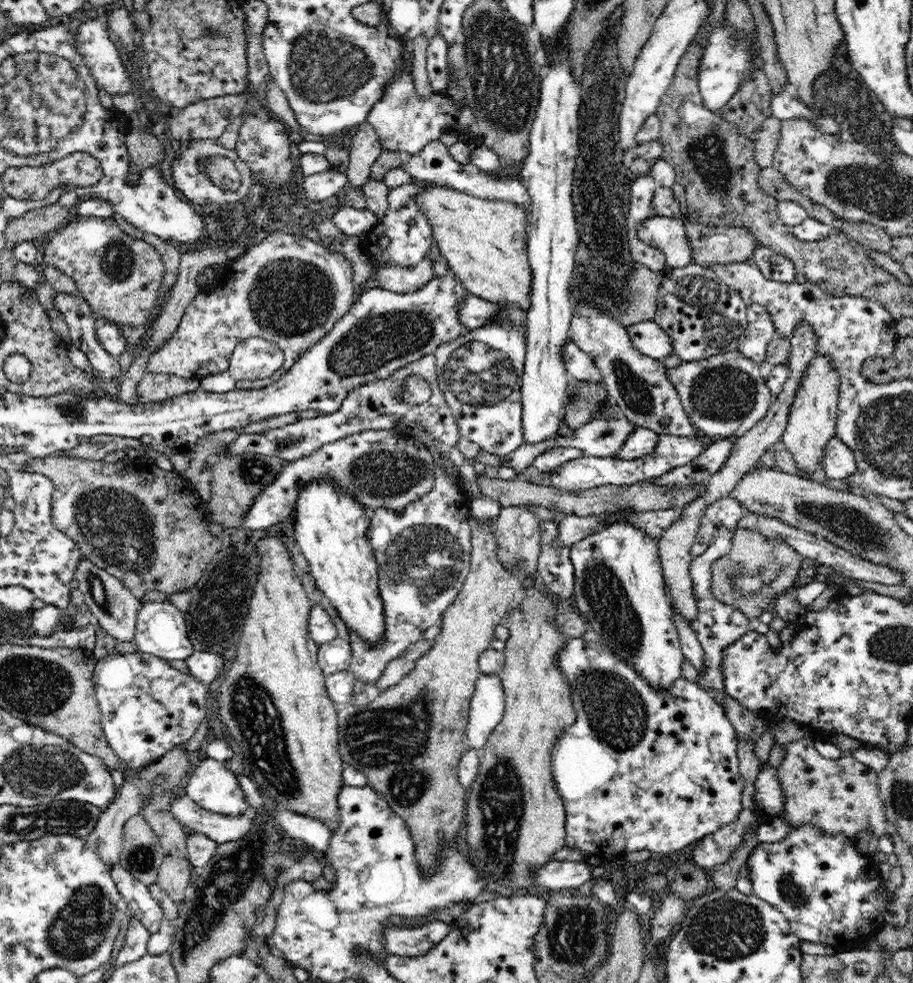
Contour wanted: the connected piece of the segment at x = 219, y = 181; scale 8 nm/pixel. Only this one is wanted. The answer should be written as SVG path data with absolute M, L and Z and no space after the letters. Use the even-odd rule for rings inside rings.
M216 156L200 160L200 172L214 183L216 187L224 191L236 191L241 185L241 175L236 169L236 163L227 157Z

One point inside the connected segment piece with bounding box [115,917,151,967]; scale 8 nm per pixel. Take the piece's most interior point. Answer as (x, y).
(136, 938)

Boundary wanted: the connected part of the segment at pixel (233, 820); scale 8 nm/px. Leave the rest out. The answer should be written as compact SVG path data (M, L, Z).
M188 795L176 798L170 804L170 811L189 833L205 833L218 845L244 838L251 829L255 815L251 811L238 816L216 814L199 807Z

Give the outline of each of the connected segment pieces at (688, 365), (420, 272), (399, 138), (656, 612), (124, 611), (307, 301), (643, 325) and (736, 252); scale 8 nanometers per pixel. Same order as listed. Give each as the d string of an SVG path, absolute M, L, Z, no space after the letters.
M738 349L728 354L716 355L708 359L697 361L682 361L674 368L667 369L668 377L674 388L681 397L681 403L689 415L696 431L702 436L710 436L716 439L740 438L748 432L761 418L766 416L773 401L771 390L767 385L766 378L760 374L760 365L753 360L747 359Z
M432 250L420 264L404 267L382 264L374 268L374 284L398 294L410 294L424 288L432 280L435 250Z
M412 71L396 76L385 98L367 116L366 122L378 133L384 150L400 150L416 155L428 141L438 140L446 129L458 131L467 123L467 126L472 127L472 133L475 132L474 115L467 104L453 104L436 92L428 98L421 98L413 81Z
M633 510L614 512L618 522L610 523L610 526L602 526L602 530L588 534L584 540L571 546L570 558L575 573L574 603L589 628L598 633L600 642L618 655L622 662L632 666L634 671L638 672L639 678L642 678L651 690L655 690L657 694L664 694L682 677L681 666L685 656L681 650L678 629L672 621L673 603L667 596L659 547L646 532L635 528L629 522L629 517L634 514L636 513Z
M83 557L80 561L75 572L75 578L80 584L78 590L83 597L83 603L88 606L99 626L110 634L112 639L120 642L135 642L137 616L141 608L140 599L137 599L114 576L93 565L89 559Z
M275 230L262 244L250 247L237 259L230 259L216 280L207 288L200 289L186 308L176 334L148 358L146 370L198 381L208 375L224 374L228 371L230 357L238 343L246 338L260 336L281 348L285 363L268 378L238 382L235 386L242 390L268 386L286 374L310 347L324 339L351 308L354 292L358 292L358 284L354 284L354 268L358 268L358 264L354 264L346 252L330 244L326 238L310 240L308 237L290 235L284 230Z
M653 320L630 325L627 329L633 344L647 357L659 361L673 354L673 341L669 333Z
M686 208L681 209L685 231L692 241L694 259L700 266L745 262L754 255L760 242L748 228L704 226L686 218Z

